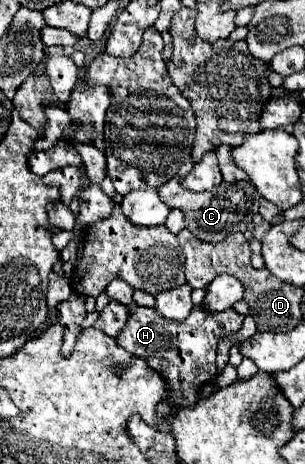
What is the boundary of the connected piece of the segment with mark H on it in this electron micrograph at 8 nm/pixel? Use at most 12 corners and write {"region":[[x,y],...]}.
{"region":[[131,308],[117,344],[171,384],[159,422],[193,406],[217,370],[219,338],[239,332],[233,308],[169,322]]}

